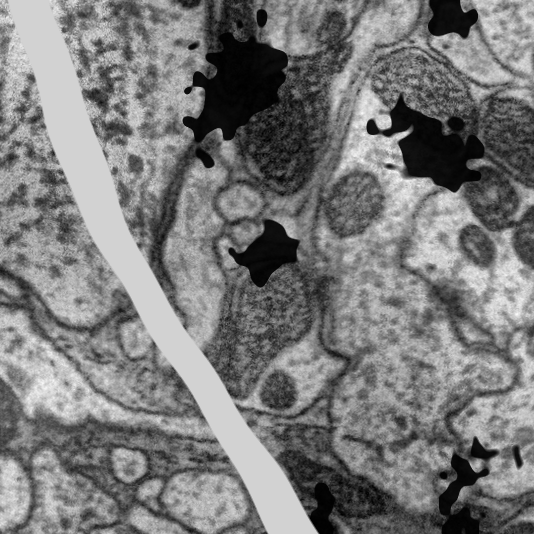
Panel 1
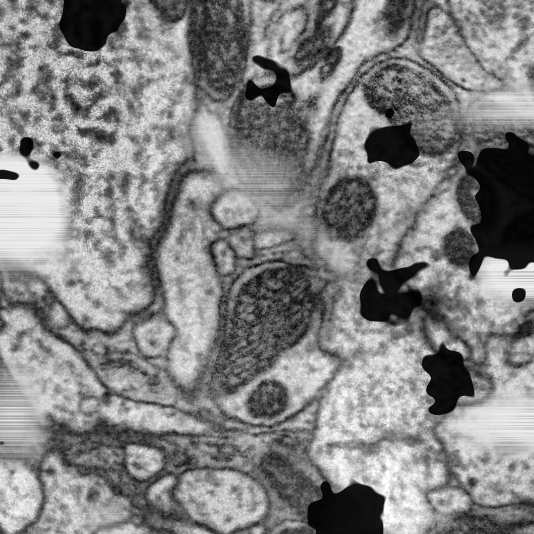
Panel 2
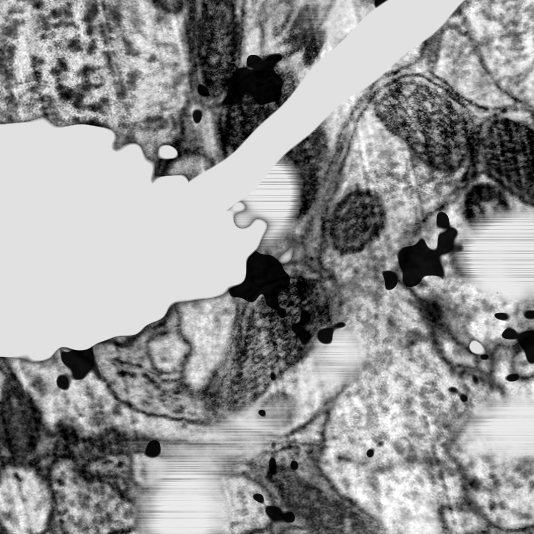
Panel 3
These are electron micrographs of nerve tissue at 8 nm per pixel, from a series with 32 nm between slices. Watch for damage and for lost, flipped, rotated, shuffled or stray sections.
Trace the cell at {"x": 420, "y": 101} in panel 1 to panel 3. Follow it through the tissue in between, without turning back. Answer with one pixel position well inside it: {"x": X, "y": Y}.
{"x": 412, "y": 149}

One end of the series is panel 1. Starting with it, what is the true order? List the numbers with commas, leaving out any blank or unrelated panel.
1, 3, 2

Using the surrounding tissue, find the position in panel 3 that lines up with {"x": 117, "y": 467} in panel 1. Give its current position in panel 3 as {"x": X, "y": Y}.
{"x": 136, "y": 471}

